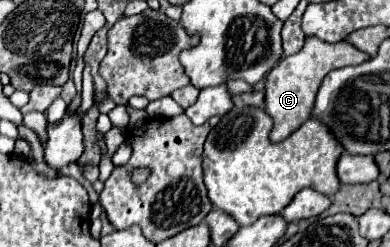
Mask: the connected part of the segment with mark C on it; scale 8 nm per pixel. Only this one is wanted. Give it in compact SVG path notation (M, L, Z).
M306 38L304 48L296 56L286 56L274 66L266 78L266 106L264 110L272 116L274 128L270 132L272 142L286 140L292 132L296 132L310 116L316 100L316 92L320 88L320 82L330 70L344 68L344 66L356 66L360 62L366 62L370 56L354 48L350 42L336 42L328 44L318 38Z

